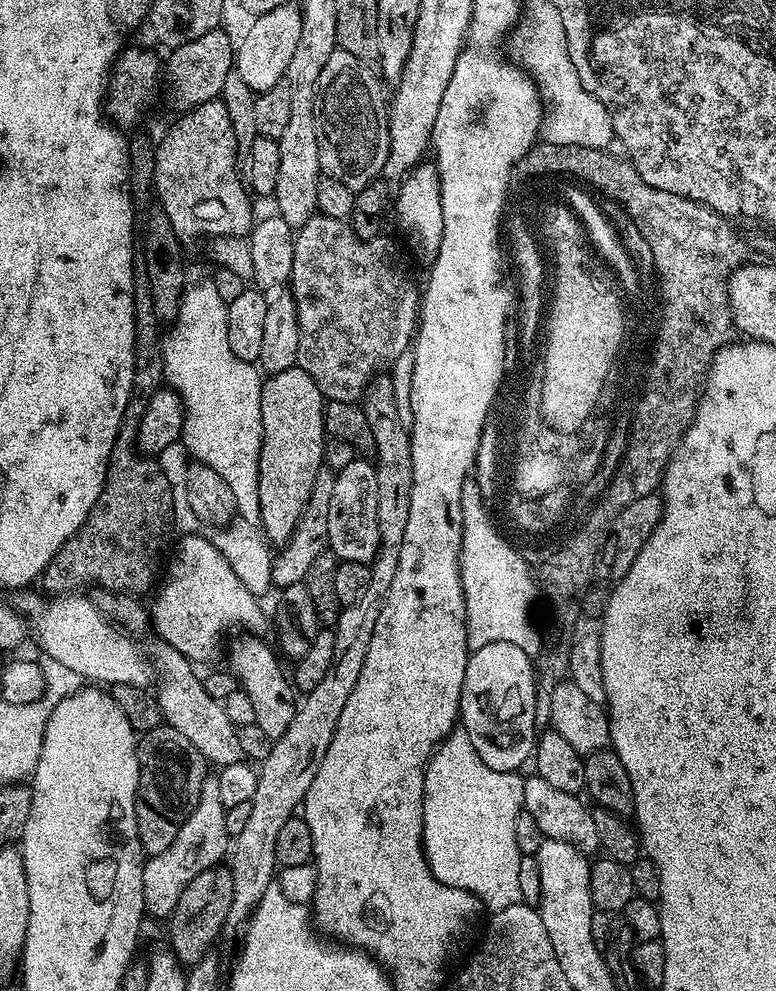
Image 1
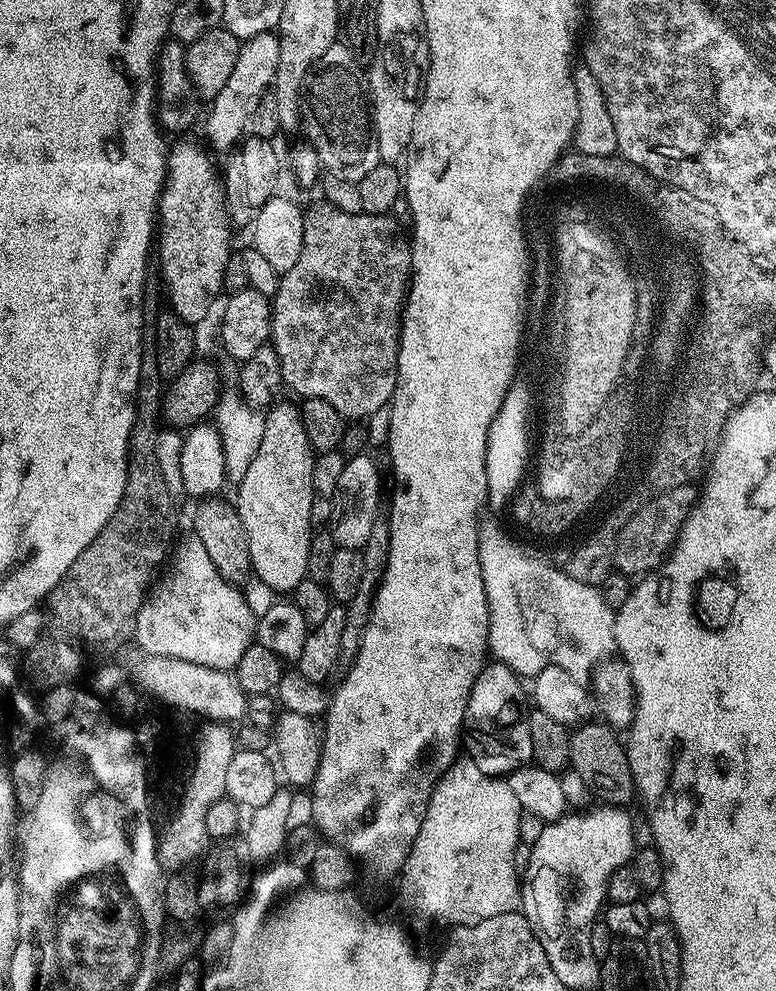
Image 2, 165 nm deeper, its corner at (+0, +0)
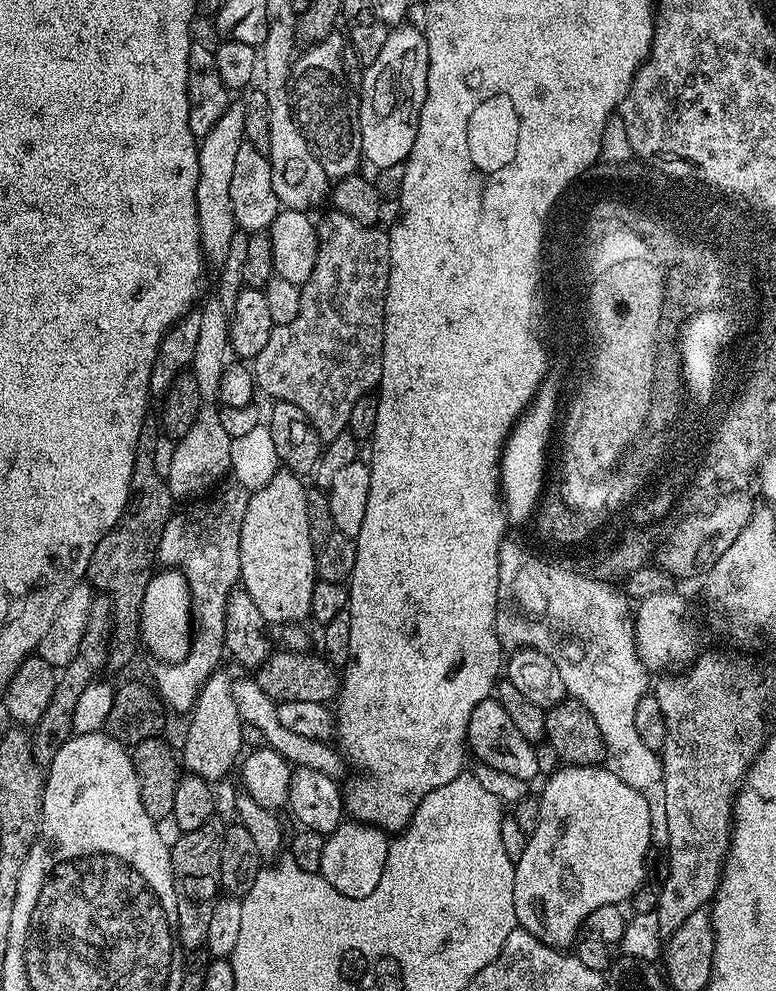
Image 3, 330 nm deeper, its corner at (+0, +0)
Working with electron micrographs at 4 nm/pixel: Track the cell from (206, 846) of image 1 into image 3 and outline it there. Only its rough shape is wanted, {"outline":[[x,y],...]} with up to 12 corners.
{"outline":[[209,674],[187,717],[183,767],[209,782],[245,751],[233,677]]}

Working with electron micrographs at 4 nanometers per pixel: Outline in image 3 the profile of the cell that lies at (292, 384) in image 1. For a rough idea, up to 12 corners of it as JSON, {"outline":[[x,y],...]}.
{"outline":[[279,470],[249,495],[243,591],[269,625],[307,621],[318,579],[309,489]]}

